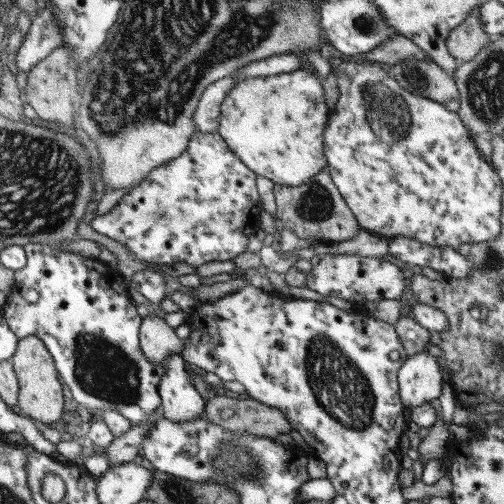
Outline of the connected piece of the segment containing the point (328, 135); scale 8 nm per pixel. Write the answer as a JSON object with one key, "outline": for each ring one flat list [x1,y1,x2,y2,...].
{"outline":[[341,61,332,68,338,86,338,99,331,106,330,118,327,120,326,130,323,132,323,152,326,153,326,172,334,181,342,199,350,207,350,211,357,218,358,226,374,235,385,238,405,236,413,238,422,244,437,247,454,247,461,244,483,243,495,239,501,230,499,214,501,214,501,197,503,184,492,164,485,160,475,148,472,136,467,128,461,124,456,112,447,110,445,106,421,96,413,96,406,89,401,88,397,81,387,73,384,66,369,62]]}

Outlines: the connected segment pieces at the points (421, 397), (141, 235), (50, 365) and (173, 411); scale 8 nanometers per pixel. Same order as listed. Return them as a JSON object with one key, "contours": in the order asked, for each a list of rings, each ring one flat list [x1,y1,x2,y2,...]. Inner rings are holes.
{"contours":[[[433,348,408,356,398,369,397,394,407,410,441,396,443,376,440,358]],[[197,131,191,137,190,147,183,155,154,172,134,190,125,193,106,214,96,216,90,226,127,247,136,259,155,265,186,263,195,269,209,262,225,262,247,251,249,240,261,230,263,206,257,190,257,173,249,168,229,147,218,131]],[[26,336,18,340,17,352,12,357,16,374,20,382,19,404,17,410,27,417,39,422,55,424,65,414,65,394,59,380,60,373,56,368,54,357,49,352,44,340,39,336]],[[175,353,165,362,165,375,160,384,165,418,173,421,191,421,206,414,207,400,191,384,188,363,182,353]]]}

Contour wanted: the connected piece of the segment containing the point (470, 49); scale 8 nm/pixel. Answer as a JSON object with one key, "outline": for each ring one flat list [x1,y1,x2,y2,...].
{"outline":[[479,7,471,10,462,24,445,38,445,48,458,64,473,59,493,38,481,31]]}

